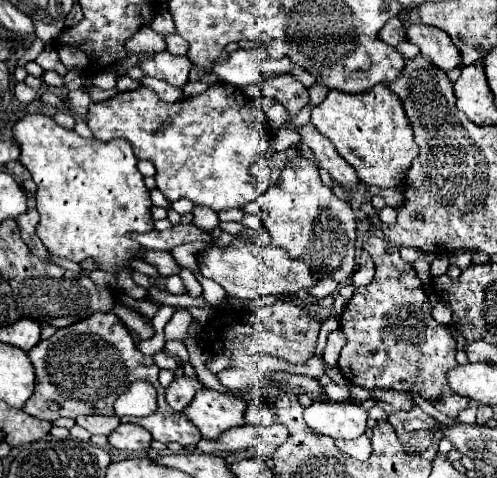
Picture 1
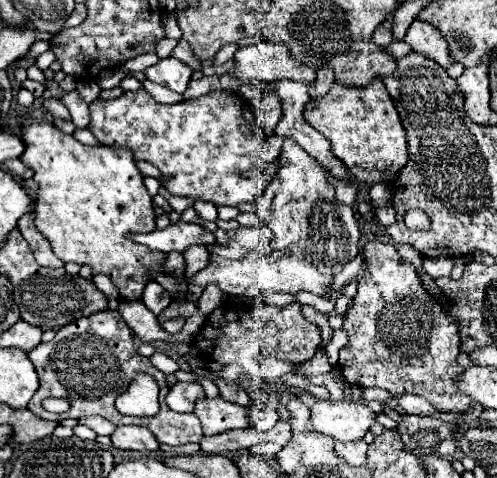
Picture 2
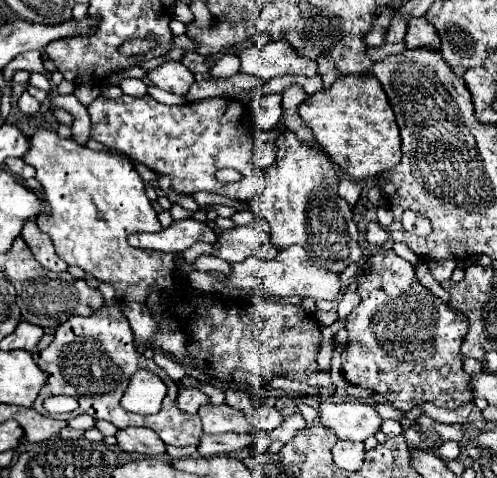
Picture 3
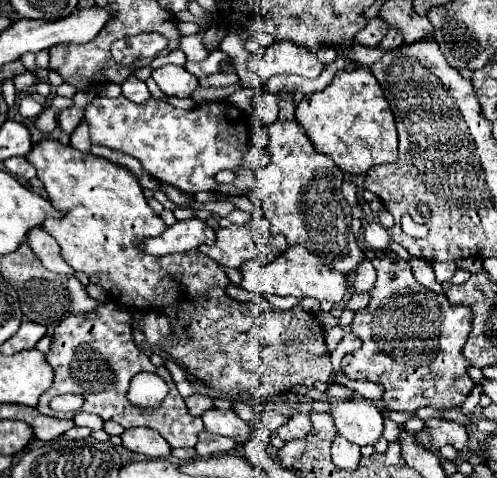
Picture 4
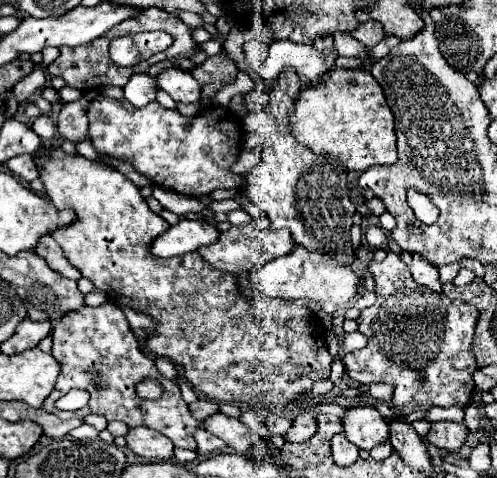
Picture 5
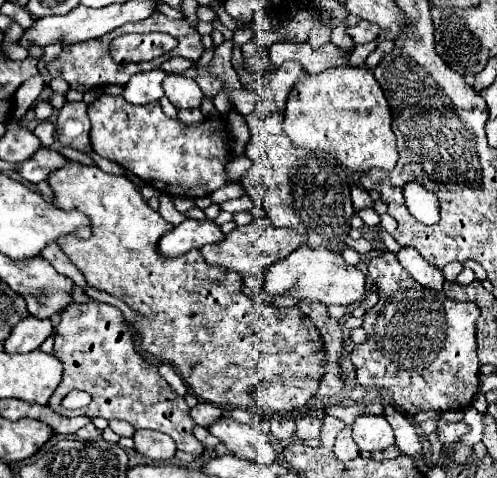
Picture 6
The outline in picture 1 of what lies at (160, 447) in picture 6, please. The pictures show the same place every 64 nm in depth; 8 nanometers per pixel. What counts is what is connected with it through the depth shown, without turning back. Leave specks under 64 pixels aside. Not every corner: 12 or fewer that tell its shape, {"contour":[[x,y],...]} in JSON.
{"contour":[[120,424],[110,436],[118,450],[148,450],[152,436],[138,424]]}

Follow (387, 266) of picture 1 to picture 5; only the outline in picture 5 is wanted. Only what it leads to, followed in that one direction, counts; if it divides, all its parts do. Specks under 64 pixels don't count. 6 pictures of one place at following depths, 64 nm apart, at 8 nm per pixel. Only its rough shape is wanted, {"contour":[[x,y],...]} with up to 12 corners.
{"contour":[[372,260],[358,384],[394,386],[404,416],[466,408],[478,308]]}

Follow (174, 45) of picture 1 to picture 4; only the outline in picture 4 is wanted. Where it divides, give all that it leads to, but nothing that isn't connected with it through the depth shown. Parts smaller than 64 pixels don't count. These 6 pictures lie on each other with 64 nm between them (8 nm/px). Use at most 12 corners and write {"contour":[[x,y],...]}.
{"contour":[[220,50],[204,62],[188,62],[188,72],[196,78],[222,72],[228,56]]}

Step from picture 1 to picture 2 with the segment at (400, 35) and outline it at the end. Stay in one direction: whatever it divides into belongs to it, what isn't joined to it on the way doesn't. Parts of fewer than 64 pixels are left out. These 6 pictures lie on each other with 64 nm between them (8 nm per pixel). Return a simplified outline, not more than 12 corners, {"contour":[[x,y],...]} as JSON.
{"contour":[[386,20],[372,34],[372,42],[382,48],[394,42],[392,22]]}

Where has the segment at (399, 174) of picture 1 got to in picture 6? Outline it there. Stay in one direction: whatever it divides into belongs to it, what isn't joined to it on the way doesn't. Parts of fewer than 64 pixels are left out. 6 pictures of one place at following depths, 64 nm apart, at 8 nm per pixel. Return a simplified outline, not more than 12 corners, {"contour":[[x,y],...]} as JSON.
{"contour":[[328,68],[288,94],[284,132],[350,170],[392,170],[372,70]]}

